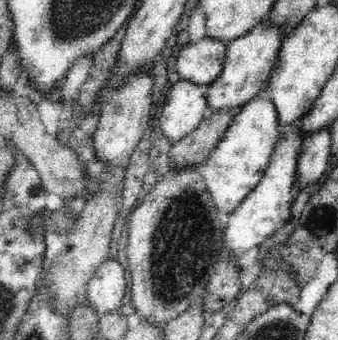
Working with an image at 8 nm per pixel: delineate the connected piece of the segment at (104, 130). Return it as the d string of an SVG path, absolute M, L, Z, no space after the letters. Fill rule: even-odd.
M153 65L135 71L123 83L123 87L115 89L109 95L108 101L102 106L103 109L101 109L99 115L100 120L93 136L95 155L101 163L127 163L135 149L137 149L137 145L139 145L145 134L145 130L148 129L147 122L149 121L151 108L153 107L152 91L154 88L154 79L150 72L152 67Z

